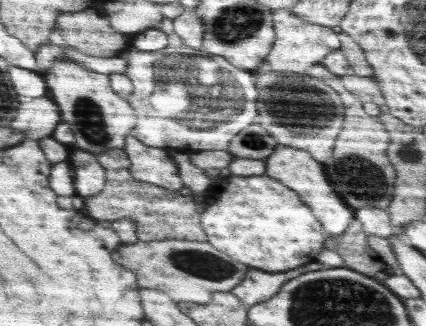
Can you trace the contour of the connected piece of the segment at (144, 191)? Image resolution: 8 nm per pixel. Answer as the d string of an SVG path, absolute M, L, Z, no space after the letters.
M111 149L97 156L96 160L106 173L104 189L95 196L84 199L87 215L101 221L115 221L121 217L131 217L137 225L139 241L187 240L203 241L208 238L201 226L201 213L195 207L192 195L183 197L177 191L169 191L158 185L143 183L133 179L130 174L131 162L124 149Z

